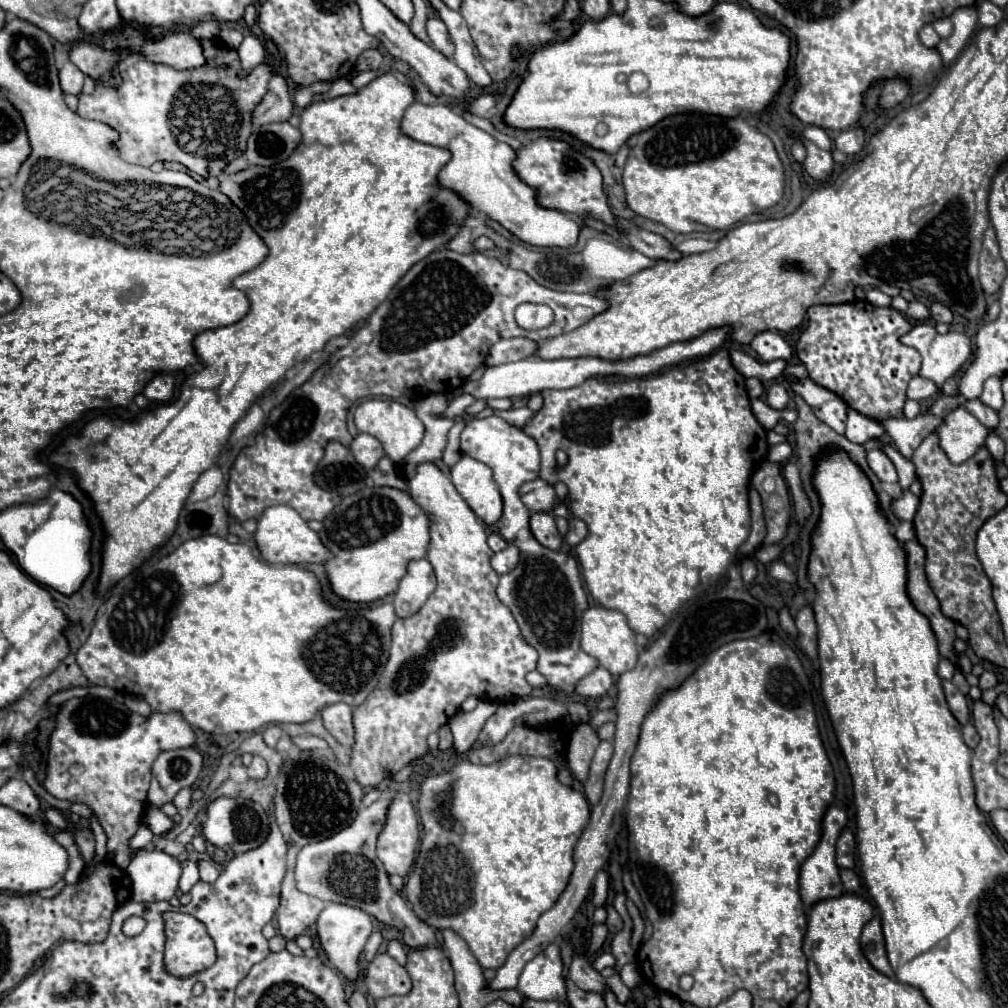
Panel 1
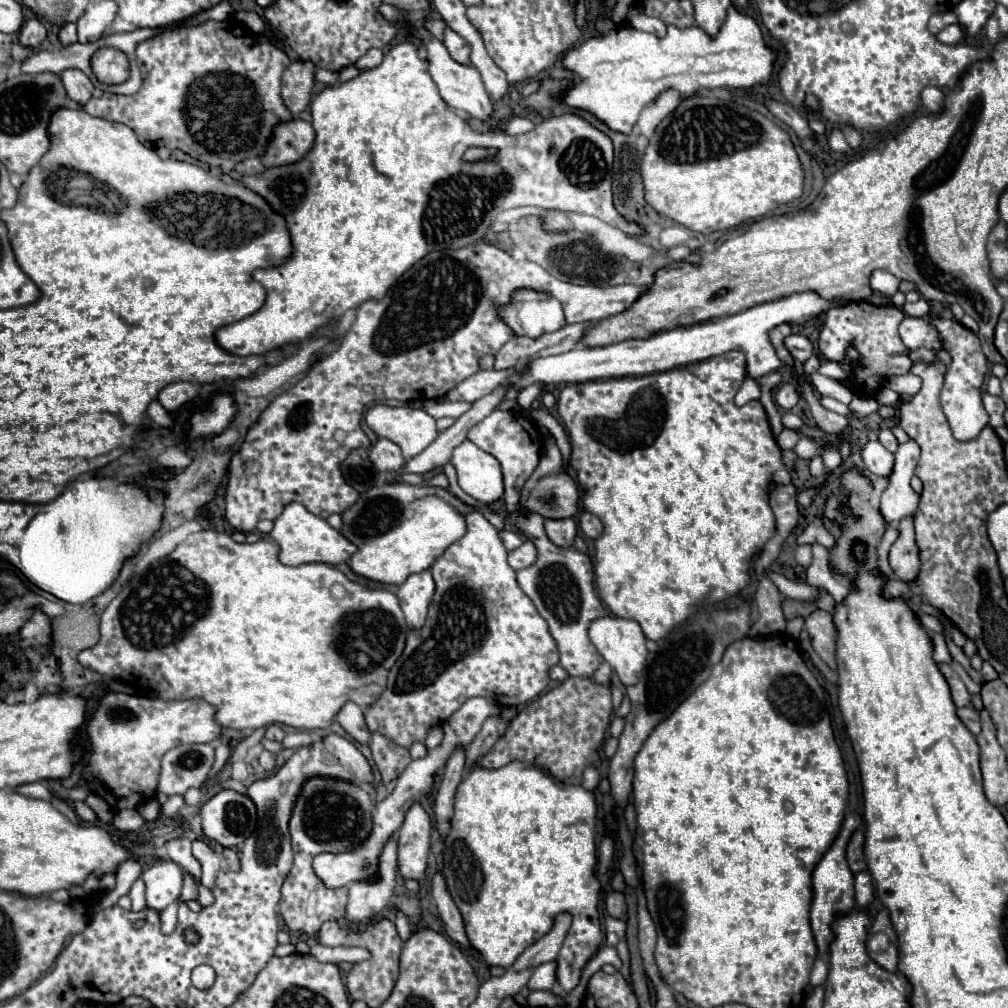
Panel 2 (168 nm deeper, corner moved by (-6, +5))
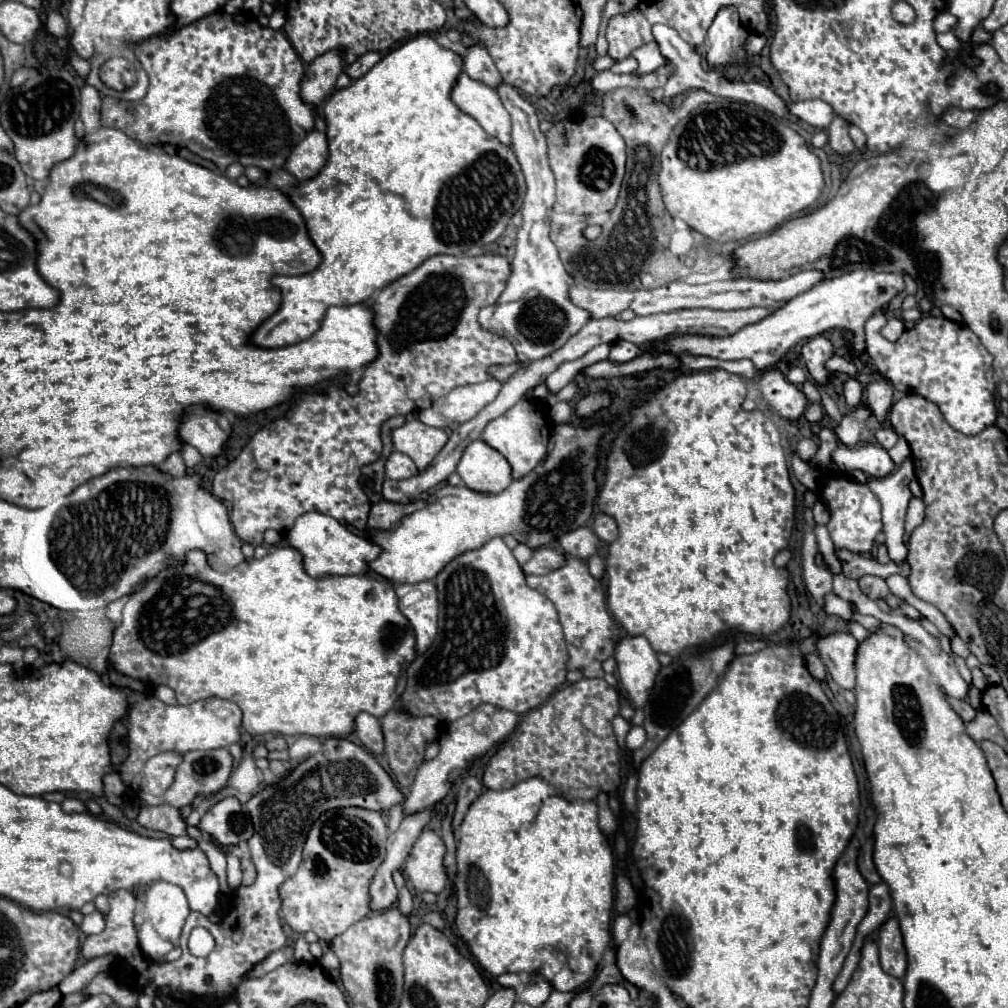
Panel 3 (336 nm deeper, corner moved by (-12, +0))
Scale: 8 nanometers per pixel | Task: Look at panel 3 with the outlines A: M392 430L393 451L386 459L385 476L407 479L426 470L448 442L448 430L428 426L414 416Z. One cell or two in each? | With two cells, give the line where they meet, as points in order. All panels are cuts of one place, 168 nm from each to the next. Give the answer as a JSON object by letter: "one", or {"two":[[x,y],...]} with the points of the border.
{"A":{"two":[[394,450],[397,449],[403,452],[419,471]]}}

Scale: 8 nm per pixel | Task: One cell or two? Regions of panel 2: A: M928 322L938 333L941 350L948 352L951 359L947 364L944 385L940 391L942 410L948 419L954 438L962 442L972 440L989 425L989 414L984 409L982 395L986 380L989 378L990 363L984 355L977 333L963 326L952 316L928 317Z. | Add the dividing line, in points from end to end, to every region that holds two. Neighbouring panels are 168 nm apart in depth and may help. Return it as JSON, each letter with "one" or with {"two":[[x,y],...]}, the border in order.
{"A":"one"}

